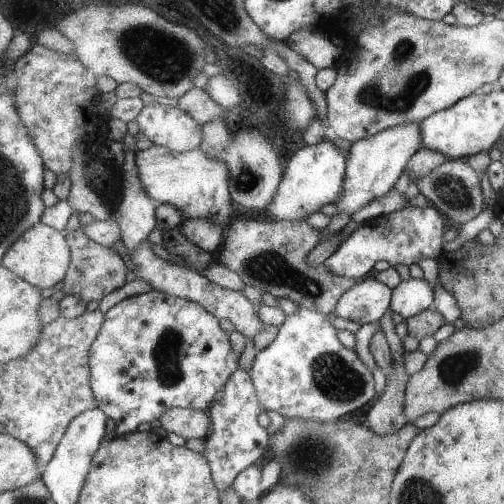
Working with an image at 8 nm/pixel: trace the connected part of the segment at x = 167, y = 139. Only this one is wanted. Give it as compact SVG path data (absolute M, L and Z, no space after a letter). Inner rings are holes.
M154 102L143 108L136 122L139 131L151 138L156 146L182 153L195 150L203 144L203 124L178 105Z

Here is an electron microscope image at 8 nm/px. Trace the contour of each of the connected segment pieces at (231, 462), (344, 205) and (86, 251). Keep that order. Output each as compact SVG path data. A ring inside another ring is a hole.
M240 369L227 382L223 400L214 402L209 408L212 430L204 441L206 447L202 453L209 460L215 486L220 493L229 490L237 476L246 468L260 463L261 456L265 456L270 447L270 436L259 422L259 416L264 410L249 371Z
M409 122L409 124L395 126L395 128L387 128L375 136L352 144L348 156L343 194L337 199L338 212L346 212L351 217L363 206L389 194L393 186L397 184L397 180L401 178L407 164L422 146L421 122Z
M79 227L73 231L69 231L66 235L68 238L72 261L63 281L63 288L67 295L75 294L79 298L83 298L87 304L93 300L103 300L107 294L111 294L114 290L121 288L127 283L127 264L124 257L114 248L107 248L95 240L91 240L83 227Z

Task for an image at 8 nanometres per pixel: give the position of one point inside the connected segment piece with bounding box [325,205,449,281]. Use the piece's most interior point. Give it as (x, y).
(406, 236)

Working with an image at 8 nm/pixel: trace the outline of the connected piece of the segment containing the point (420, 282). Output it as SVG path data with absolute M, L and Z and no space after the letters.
M410 277L394 288L392 300L391 309L402 318L408 319L433 306L435 294L425 278Z

